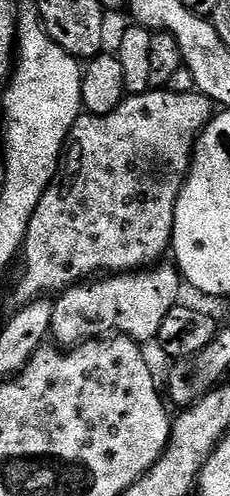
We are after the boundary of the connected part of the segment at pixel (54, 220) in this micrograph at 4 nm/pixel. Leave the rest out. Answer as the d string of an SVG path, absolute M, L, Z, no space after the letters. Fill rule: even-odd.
M149 89L141 95L128 95L120 102L118 109L114 109L114 113L81 114L80 120L72 126L72 132L68 134L68 142L60 161L60 169L52 178L52 184L46 189L46 193L42 193L42 201L38 201L38 209L34 209L34 217L30 217L30 225L26 229L22 248L24 268L21 269L20 280L16 283L17 304L23 305L32 302L33 299L65 291L68 287L74 287L81 281L91 280L101 273L131 273L159 264L169 254L172 245L174 217L176 216L176 202L180 191L184 188L184 182L188 180L188 171L192 167L192 157L196 153L200 135L207 129L213 114L212 100L201 95L199 91L174 93L167 89Z

